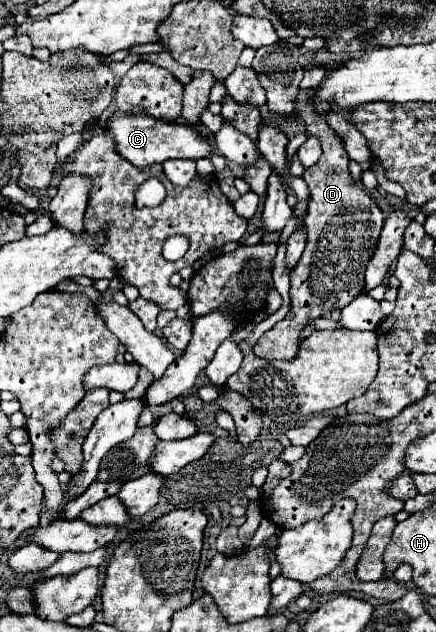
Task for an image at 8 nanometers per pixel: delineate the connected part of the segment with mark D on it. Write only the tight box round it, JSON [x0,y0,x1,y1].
[253,64,385,360]

